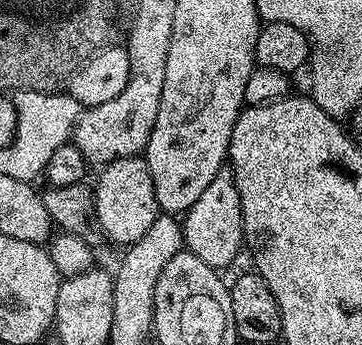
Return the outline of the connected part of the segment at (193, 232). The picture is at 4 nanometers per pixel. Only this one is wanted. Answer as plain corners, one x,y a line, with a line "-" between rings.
222,173
203,189
199,201
191,205
191,209
183,215
183,243
188,251
195,253
199,261
207,261
207,265
218,269
226,269
243,251
243,232
241,230
241,206
239,205
239,189
235,187
232,174

